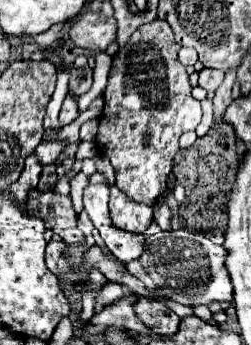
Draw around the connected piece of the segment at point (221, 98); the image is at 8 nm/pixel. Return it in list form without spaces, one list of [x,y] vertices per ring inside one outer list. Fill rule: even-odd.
[[[227,71],[225,73],[225,79],[221,83],[221,87],[215,91],[215,97],[213,97],[213,105],[215,105],[215,121],[221,121],[223,119],[223,111],[225,107],[233,101],[231,99],[231,87],[235,83],[235,71]]]

